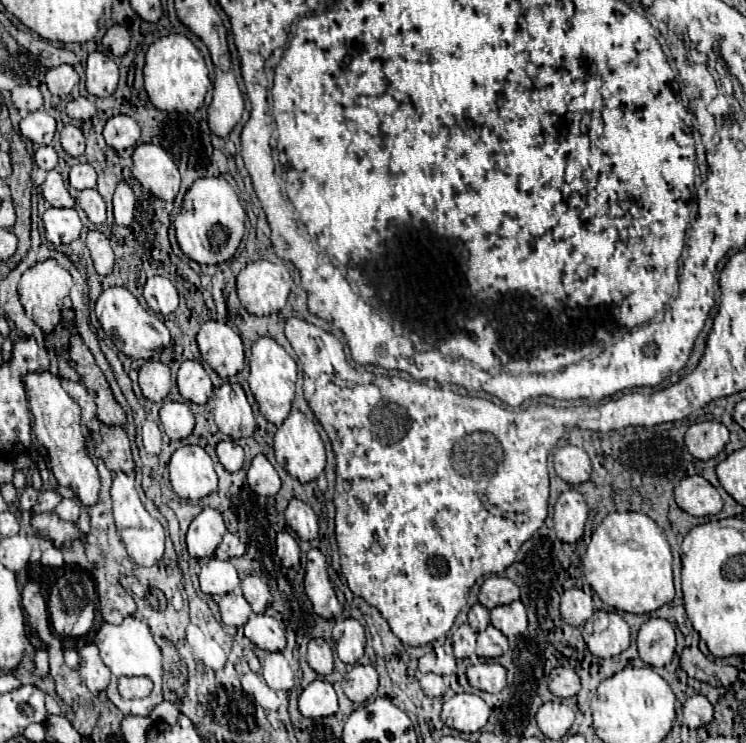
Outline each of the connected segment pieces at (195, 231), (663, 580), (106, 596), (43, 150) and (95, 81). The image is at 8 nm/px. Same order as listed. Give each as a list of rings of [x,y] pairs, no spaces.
[[[221,177],[197,179],[185,193],[181,213],[175,219],[175,231],[179,247],[189,259],[207,265],[231,259],[245,233],[245,211],[235,189]]]
[[[609,513],[593,531],[583,559],[583,573],[599,599],[627,613],[651,613],[675,597],[671,549],[663,531],[645,513]]]
[[[97,581],[95,585],[99,595],[99,609],[107,623],[119,625],[125,617],[135,613],[135,601],[133,597],[117,583],[111,585],[107,581]]]
[[[41,145],[37,151],[35,151],[35,163],[41,167],[41,169],[55,169],[57,167],[57,153],[51,145]]]
[[[91,53],[85,67],[87,91],[95,97],[109,97],[117,89],[119,67],[103,53]]]

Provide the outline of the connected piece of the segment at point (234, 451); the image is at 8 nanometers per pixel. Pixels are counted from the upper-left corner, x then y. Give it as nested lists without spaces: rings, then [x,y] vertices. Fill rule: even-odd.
[[[221,441],[217,445],[217,457],[227,471],[239,471],[243,467],[243,447],[235,441]]]

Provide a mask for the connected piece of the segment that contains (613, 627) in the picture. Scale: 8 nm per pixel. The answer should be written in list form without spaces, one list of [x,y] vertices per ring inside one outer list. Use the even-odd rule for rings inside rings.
[[[597,611],[583,627],[587,649],[595,657],[615,657],[629,647],[629,625],[619,613]]]

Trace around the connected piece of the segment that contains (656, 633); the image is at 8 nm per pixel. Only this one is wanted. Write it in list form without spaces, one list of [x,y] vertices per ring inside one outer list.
[[[649,619],[637,633],[639,657],[651,667],[671,663],[675,653],[675,631],[667,619]]]

